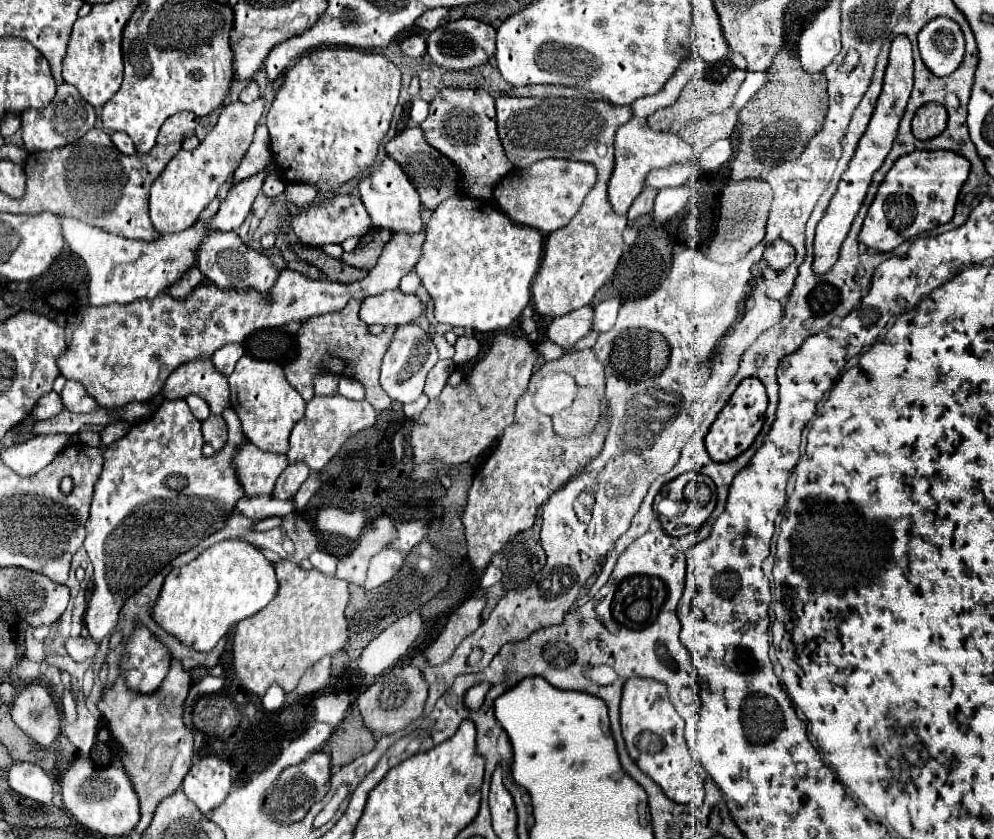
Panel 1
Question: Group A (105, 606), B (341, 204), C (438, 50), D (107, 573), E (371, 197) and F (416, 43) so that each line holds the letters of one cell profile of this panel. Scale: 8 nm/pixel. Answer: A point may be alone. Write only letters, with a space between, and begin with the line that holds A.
A D
B
C
E
F

